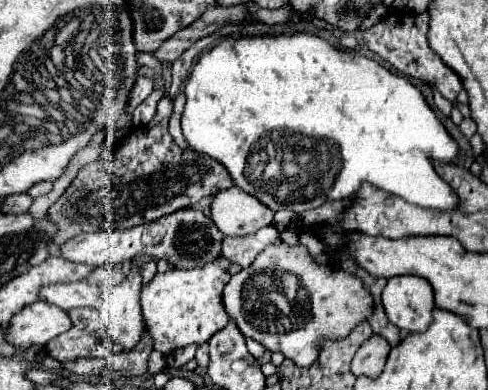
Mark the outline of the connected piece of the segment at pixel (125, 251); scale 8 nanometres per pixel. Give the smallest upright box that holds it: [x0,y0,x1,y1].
[62,208,224,270]

